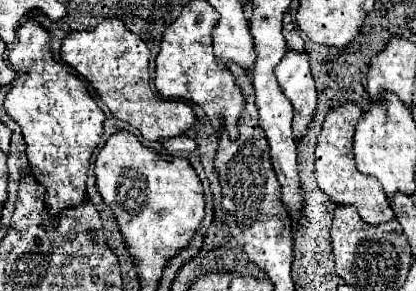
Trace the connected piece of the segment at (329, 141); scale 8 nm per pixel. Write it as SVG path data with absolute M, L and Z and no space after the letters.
M345 103L327 113L323 131L317 139L317 149L315 149L315 177L317 177L319 189L325 195L329 195L337 205L353 205L365 223L379 225L379 223L391 221L395 213L391 211L389 201L383 189L379 187L379 181L367 175L361 175L355 169L353 135L355 135L355 123L359 123L359 115L363 115L363 111L353 103Z

